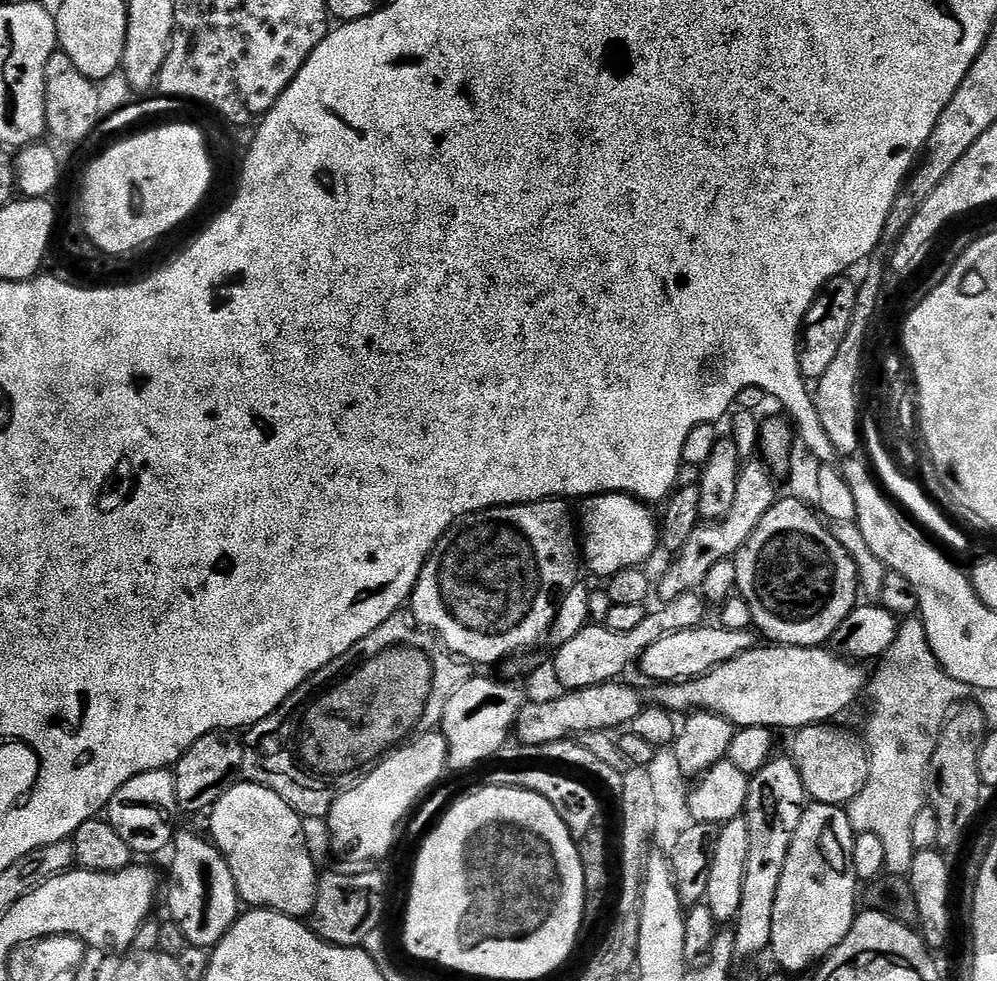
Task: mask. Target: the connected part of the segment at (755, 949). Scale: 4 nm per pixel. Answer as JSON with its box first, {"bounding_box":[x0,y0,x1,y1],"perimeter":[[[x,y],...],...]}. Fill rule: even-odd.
{"bounding_box":[734,756,810,961],"perimeter":[[[779,756],[748,782],[746,819],[750,826],[750,855],[746,858],[746,879],[742,882],[742,906],[734,921],[736,955],[741,961],[760,956],[763,952],[765,955],[772,947],[778,882],[782,882],[790,842],[794,842],[798,822],[802,822],[802,814],[810,800],[792,756]]]}

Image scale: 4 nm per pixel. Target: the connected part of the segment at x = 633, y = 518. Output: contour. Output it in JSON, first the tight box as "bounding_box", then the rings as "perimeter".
{"bounding_box":[582,494,658,578],"perimeter":[[[605,494],[590,496],[583,501],[582,560],[596,576],[611,578],[627,568],[647,565],[647,560],[658,552],[658,520],[652,517],[647,503],[634,496]]]}

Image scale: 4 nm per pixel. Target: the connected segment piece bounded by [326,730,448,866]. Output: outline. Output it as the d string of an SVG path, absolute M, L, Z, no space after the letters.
M433 730L431 732L426 732L420 735L417 735L415 738L408 740L407 742L400 745L399 748L396 749L395 752L389 752L387 756L384 757L383 760L379 761L373 767L372 772L368 777L364 779L361 784L358 786L354 786L348 792L342 793L339 797L337 797L334 802L334 806L332 807L331 812L328 813L326 817L326 823L328 823L328 828L332 831L332 848L337 852L338 855L341 856L344 860L353 860L353 865L356 866L372 866L375 860L384 860L388 855L392 852L392 847L396 844L396 831L400 828L400 823L403 822L404 819L408 816L408 811L411 810L412 807L415 806L416 803L419 802L420 799L423 798L424 795L427 794L428 791L431 790L432 787L435 786L436 783L439 782L440 779L443 778L444 772L446 773L446 769L448 768L448 743L446 742L446 738L444 737L443 731Z

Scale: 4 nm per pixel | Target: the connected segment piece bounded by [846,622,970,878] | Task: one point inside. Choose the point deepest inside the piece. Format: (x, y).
(913, 696)

